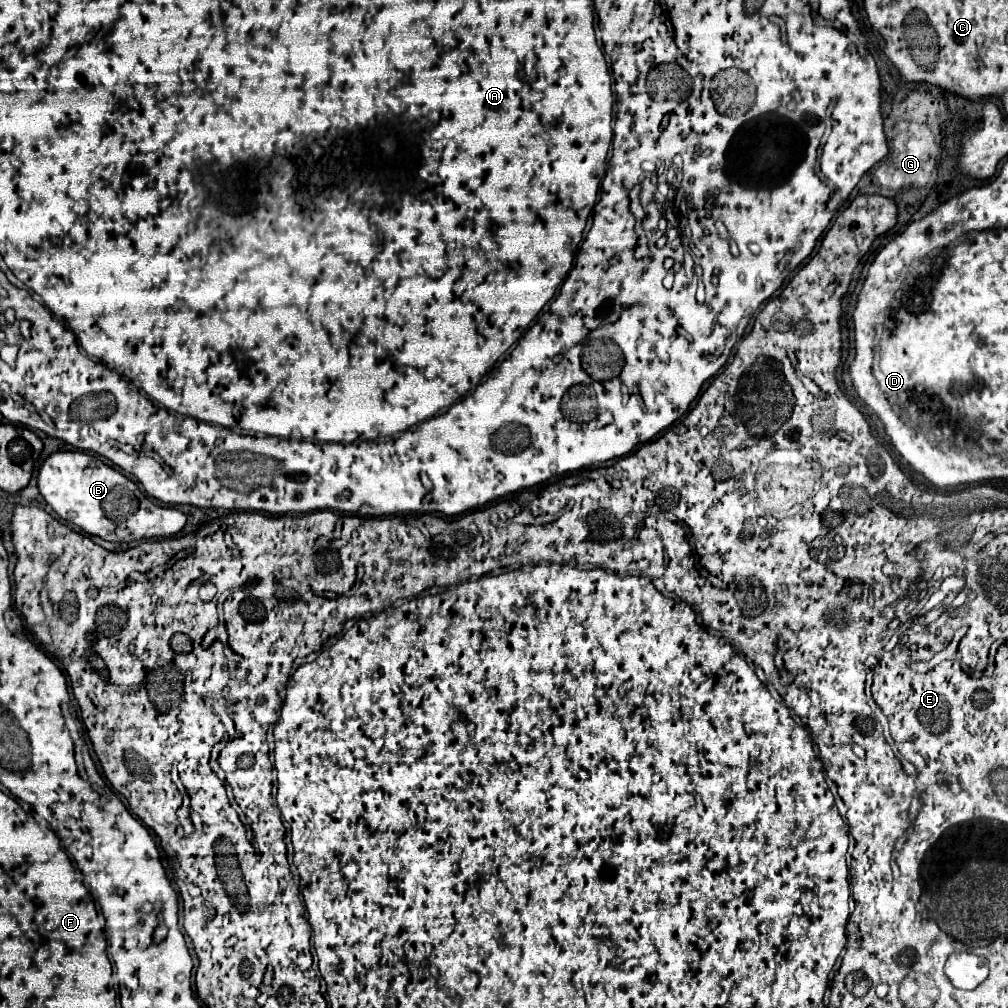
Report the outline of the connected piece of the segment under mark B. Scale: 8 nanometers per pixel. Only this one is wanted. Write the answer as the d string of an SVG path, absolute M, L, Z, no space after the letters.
M84 451L52 453L40 467L38 489L44 501L60 515L60 519L104 541L130 543L152 537L174 537L186 525L184 513L174 507L154 503L132 479L104 465L96 455Z

